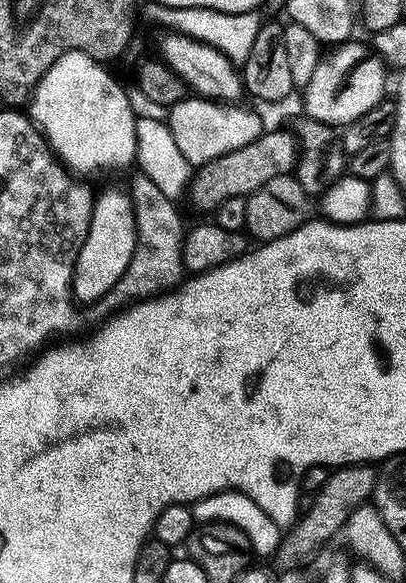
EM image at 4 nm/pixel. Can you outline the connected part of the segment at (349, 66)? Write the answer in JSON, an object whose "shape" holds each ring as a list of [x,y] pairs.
{"shape":[[[348,42],[331,50],[319,61],[317,70],[313,70],[313,78],[309,78],[305,89],[303,104],[307,107],[306,115],[310,119],[330,124],[339,130],[344,126],[357,122],[357,118],[365,118],[369,110],[373,110],[383,100],[388,99],[387,72],[388,65],[370,47]]]}

